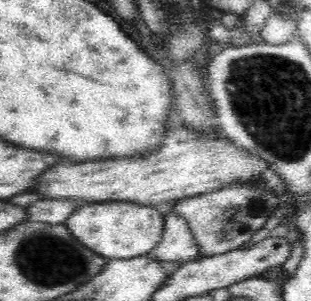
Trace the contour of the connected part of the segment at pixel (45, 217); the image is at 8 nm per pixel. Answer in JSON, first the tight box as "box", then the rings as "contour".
{"box":[26,199,79,224],"contour":[[[42,199],[33,202],[26,208],[28,216],[26,221],[41,222],[42,224],[62,224],[76,208],[79,207],[78,201],[70,199]]]}

